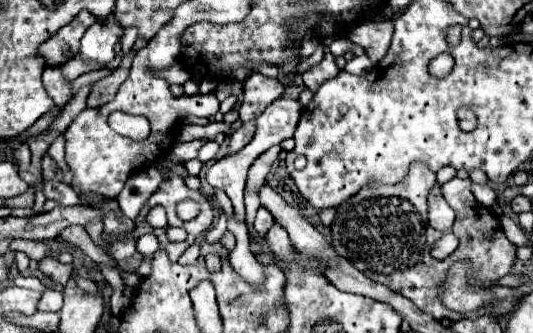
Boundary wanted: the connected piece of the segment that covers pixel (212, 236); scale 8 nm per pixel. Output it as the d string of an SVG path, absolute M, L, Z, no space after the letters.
M221 212L217 222L213 225L207 234L206 239L210 243L218 242L222 236L224 235L225 231L227 230L227 217L224 212Z

